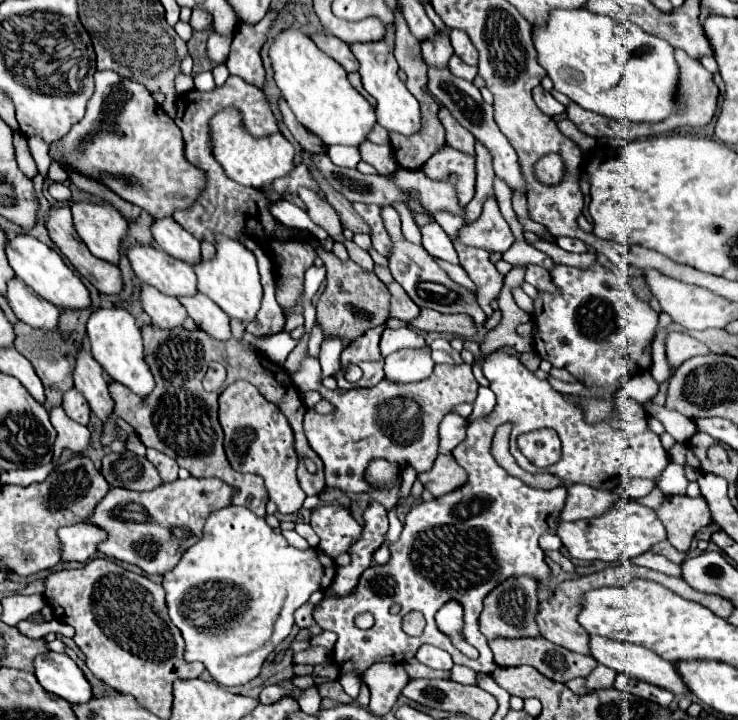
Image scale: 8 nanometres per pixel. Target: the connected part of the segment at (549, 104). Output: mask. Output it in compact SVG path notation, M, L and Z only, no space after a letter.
M536 86L536 88L532 90L532 96L534 96L536 106L538 106L546 116L558 116L558 114L564 112L564 106L562 106L550 92L546 92L542 86Z

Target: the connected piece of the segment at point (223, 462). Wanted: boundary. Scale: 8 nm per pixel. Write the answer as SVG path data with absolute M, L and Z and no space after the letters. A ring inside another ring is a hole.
M146 324L146 326L142 326L142 336L144 336L144 360L146 360L146 364L150 366L150 372L154 374L154 380L156 380L156 386L154 386L154 390L146 396L146 398L142 398L138 404L136 404L136 394L132 392L132 390L128 390L124 384L120 384L120 382L110 382L110 396L112 396L112 400L114 400L114 414L116 416L120 416L122 420L126 420L136 432L138 432L138 438L142 440L142 444L146 446L146 448L154 448L154 450L158 450L158 452L164 452L166 456L170 456L170 458L174 458L176 462L178 462L178 466L180 468L186 468L194 478L204 478L204 476L214 476L214 478L220 478L222 482L228 482L228 486L232 486L232 488L238 488L238 494L234 494L234 498L232 498L232 504L242 504L242 506L248 506L256 516L266 516L266 492L264 492L264 480L260 478L260 476L254 476L254 474L240 474L240 472L236 472L236 470L232 470L232 466L228 464L228 460L226 460L226 454L224 454L224 448L222 448L222 440L224 440L224 434L222 434L222 428L220 428L220 422L218 422L218 396L222 394L222 390L226 388L226 386L222 386L218 392L206 392L204 388L202 388L202 378L204 378L204 374L206 374L206 368L208 368L208 364L210 362L220 362L220 364L224 364L226 368L228 368L228 374L230 374L230 384L234 382L234 380L246 380L246 382L250 382L250 384L254 384L258 390L260 390L260 394L268 400L268 402L272 402L274 404L274 400L282 400L282 402L278 402L278 408L282 410L282 414L288 418L288 422L290 422L290 426L292 426L292 430L294 430L294 443L295 449L299 455L299 465L297 469L297 478L300 486L302 486L302 490L304 490L304 494L306 496L314 496L314 494L320 494L322 490L324 490L324 466L322 466L322 462L320 462L320 456L308 446L308 440L306 440L306 436L304 436L304 430L302 430L302 418L304 418L304 414L306 412L306 407L302 404L302 400L300 400L300 393L296 390L296 386L292 384L292 380L290 380L290 376L288 376L288 372L282 368L282 366L278 366L278 364L270 364L270 360L262 354L262 352L252 352L250 350L250 346L248 344L244 344L244 342L238 342L238 340L234 340L234 338L230 338L230 340L226 340L226 342L220 342L220 340L214 340L214 338L210 338L204 330L186 330L186 328L172 328L172 330L164 330L164 328L158 328L158 326L154 326L154 324ZM192 374L202 374L202 378L200 378L200 382L188 382L188 380L198 380L198 378L188 378L188 376L192 376ZM304 456L310 456L314 462L316 462L316 466L318 466L318 472L316 474L310 474L306 468L304 468Z

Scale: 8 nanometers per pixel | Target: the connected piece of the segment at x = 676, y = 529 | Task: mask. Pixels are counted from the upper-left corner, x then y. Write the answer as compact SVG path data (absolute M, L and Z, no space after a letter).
M668 496L654 512L664 524L670 544L680 552L688 552L694 532L708 526L712 520L708 504L702 496Z

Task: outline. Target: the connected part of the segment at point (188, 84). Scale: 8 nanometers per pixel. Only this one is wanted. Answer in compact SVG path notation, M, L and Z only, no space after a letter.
M181 72L175 80L175 88L180 95L186 94L193 89L193 77Z

